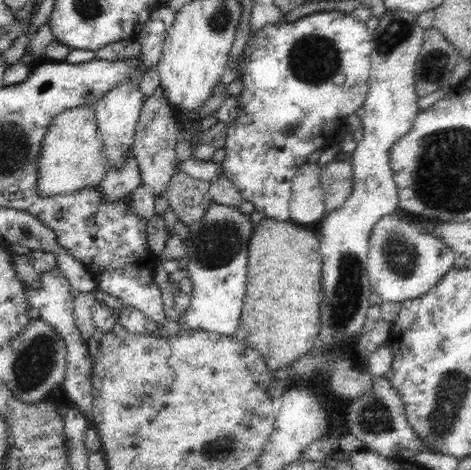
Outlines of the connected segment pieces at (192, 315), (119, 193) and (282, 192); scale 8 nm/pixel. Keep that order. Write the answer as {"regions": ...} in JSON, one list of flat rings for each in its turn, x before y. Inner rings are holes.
{"regions":[[[208,204,200,222,188,224,186,243,187,276,192,280,190,306,181,313,182,331,202,330,221,336,236,333,241,320,247,286,248,241,255,229,250,214,240,213,238,206]],[[132,146,126,150,124,162,120,166,112,166,108,169,104,178,100,181,99,191,103,200,116,202,132,194,141,183,141,174,138,161,133,155]],[[325,10,294,22,269,23,258,32,251,32,237,72,243,80,241,95,237,97,241,109,237,119,228,123,226,155,221,165,223,174,239,188,243,200,252,202,254,210,266,219,289,220,289,200,296,172,308,163,312,152,335,145,338,134,345,128,344,120,363,106,369,91,373,49,372,34,364,23,352,13]]]}

